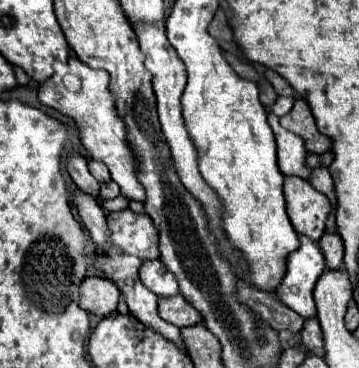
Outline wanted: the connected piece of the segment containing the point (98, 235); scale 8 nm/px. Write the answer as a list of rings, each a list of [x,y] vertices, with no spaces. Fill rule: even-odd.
[[[78,192],[74,196],[74,202],[78,206],[78,214],[82,218],[82,224],[88,228],[94,244],[98,248],[108,248],[108,222],[106,222],[106,214],[102,212],[102,208],[98,206],[96,200],[84,196],[84,192]]]

